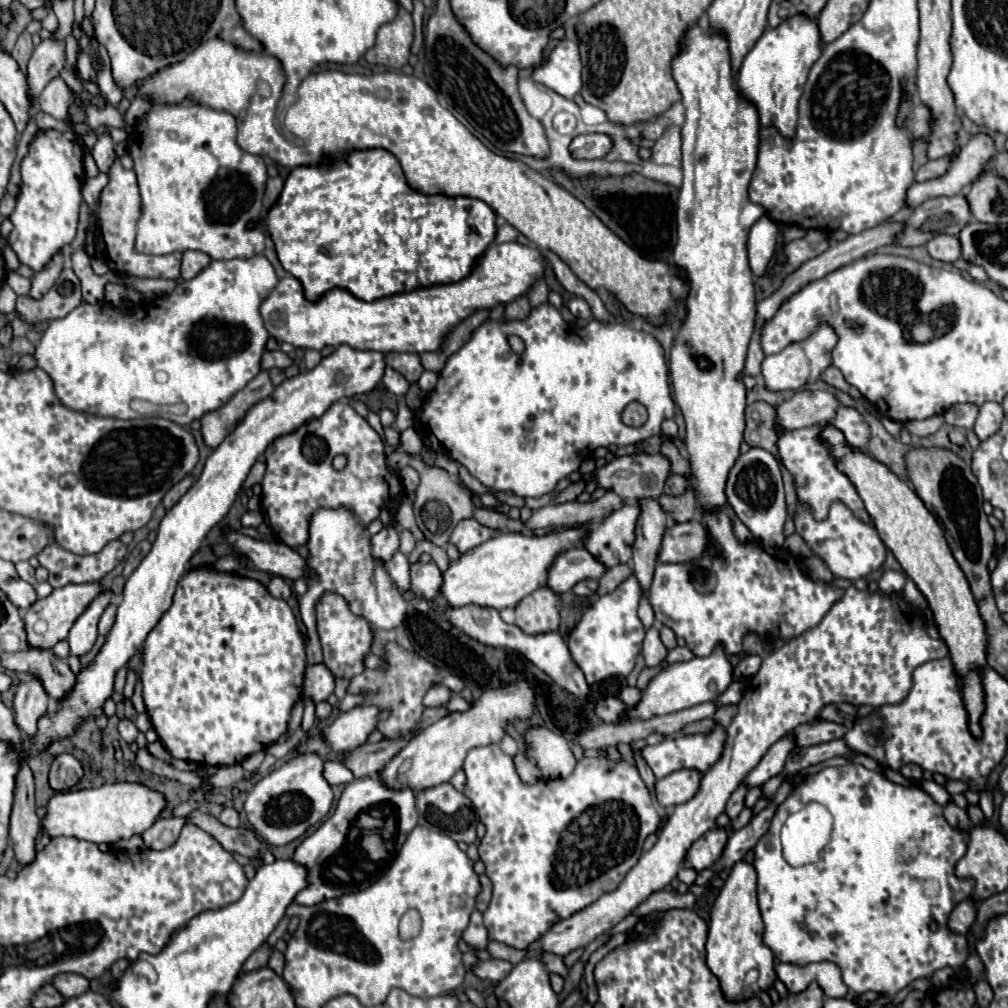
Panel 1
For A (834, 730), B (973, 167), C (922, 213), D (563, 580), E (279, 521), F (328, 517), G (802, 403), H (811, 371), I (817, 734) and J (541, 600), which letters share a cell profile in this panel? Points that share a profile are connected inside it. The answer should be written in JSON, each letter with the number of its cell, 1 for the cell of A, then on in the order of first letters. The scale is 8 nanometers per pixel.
{"A":1,"B":2,"C":3,"D":4,"E":5,"F":6,"G":7,"H":8,"I":1,"J":9}

